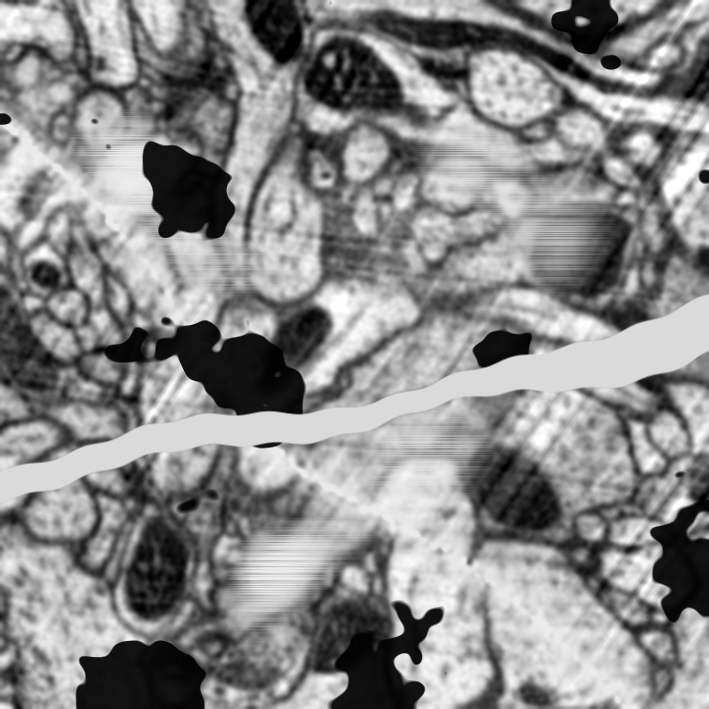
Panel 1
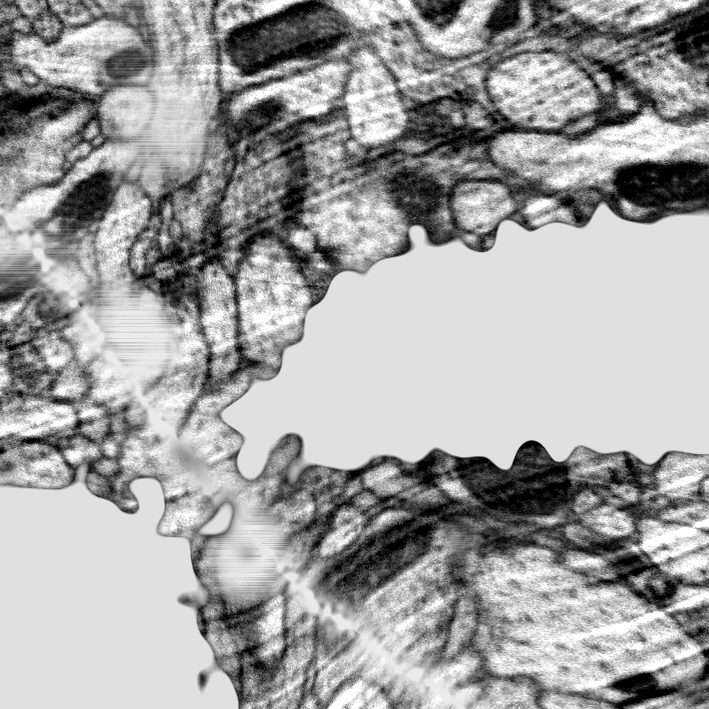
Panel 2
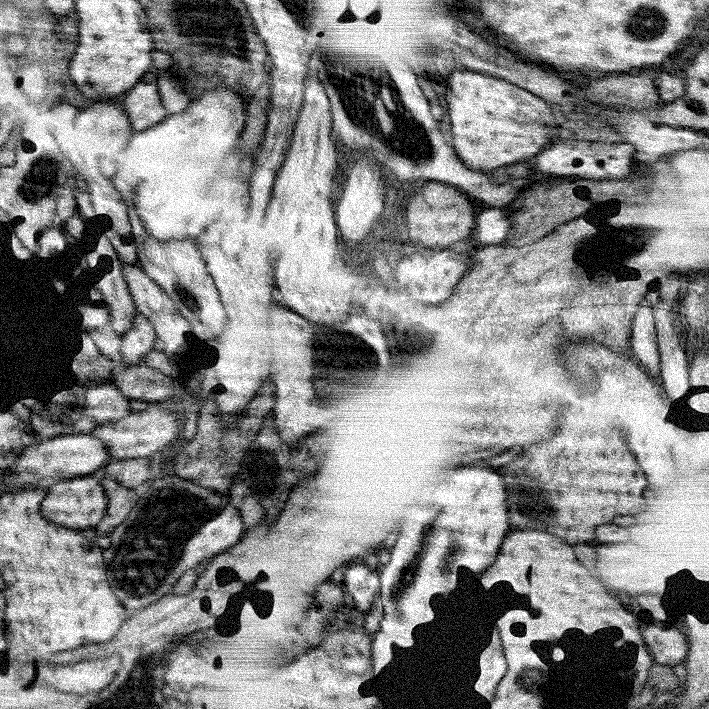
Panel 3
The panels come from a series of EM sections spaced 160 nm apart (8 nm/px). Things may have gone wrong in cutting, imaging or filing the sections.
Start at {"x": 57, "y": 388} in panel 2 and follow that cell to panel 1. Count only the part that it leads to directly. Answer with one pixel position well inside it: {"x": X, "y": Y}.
{"x": 108, "y": 366}

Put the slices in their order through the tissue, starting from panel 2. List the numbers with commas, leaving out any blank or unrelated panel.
2, 1, 3

